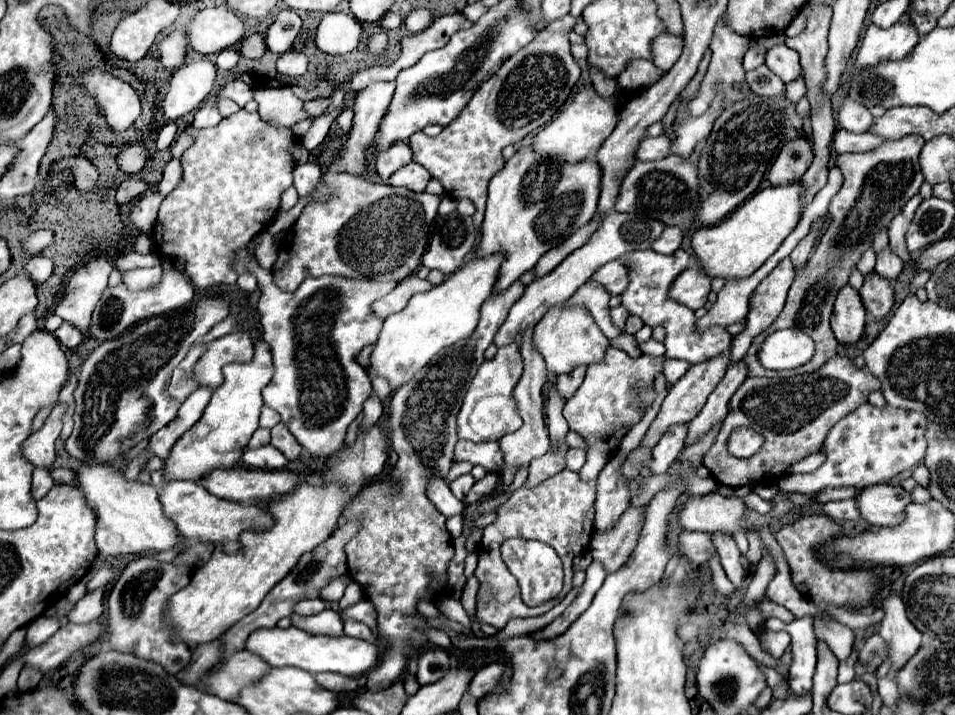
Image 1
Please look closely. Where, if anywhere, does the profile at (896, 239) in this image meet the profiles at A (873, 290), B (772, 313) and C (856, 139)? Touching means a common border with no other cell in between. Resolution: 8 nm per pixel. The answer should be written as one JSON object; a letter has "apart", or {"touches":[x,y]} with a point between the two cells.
{"A":"apart","B":"apart","C":"apart"}

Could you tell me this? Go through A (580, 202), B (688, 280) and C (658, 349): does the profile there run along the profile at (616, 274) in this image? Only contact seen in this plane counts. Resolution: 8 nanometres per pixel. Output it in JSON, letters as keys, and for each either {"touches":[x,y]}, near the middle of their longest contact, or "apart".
{"A":"apart","B":"apart","C":"apart"}

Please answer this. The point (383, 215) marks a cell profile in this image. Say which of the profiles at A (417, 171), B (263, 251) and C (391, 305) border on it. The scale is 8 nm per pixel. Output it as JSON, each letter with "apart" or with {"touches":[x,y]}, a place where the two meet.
{"A":{"touches":[404,186]},"B":{"touches":[276,257]},"C":{"touches":[406,277]}}

